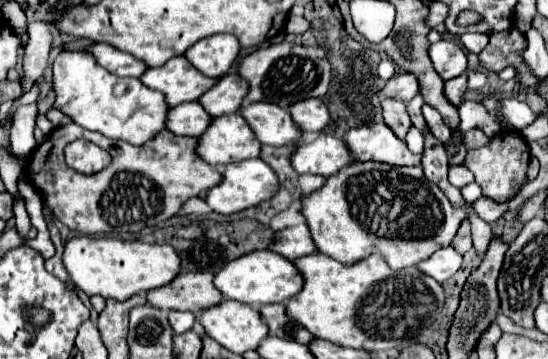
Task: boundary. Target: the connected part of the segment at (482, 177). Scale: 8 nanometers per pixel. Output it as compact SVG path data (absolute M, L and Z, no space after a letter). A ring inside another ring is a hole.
M502 132L500 136L494 136L490 144L478 150L468 150L464 166L474 174L484 196L494 198L496 202L506 202L514 194L516 186L526 178L528 160L530 160L530 150L526 146L524 136L518 132Z

